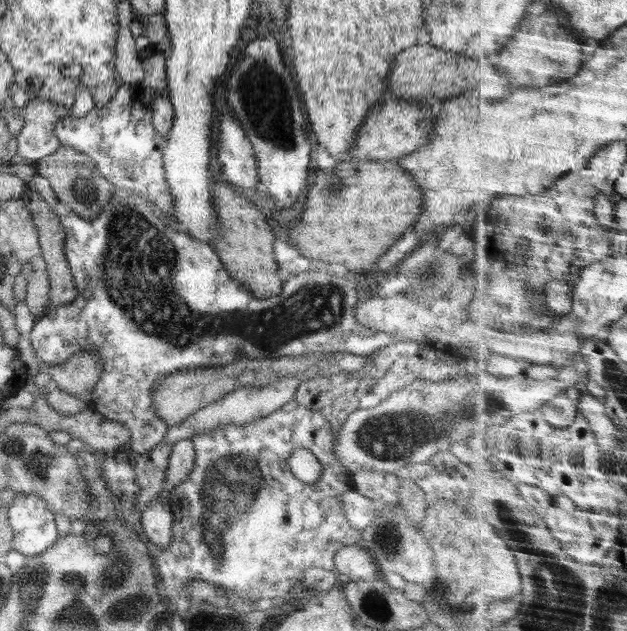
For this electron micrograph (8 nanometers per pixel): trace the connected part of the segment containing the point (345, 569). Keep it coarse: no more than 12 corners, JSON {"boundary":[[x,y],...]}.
{"boundary":[[347,545],[334,555],[335,569],[353,582],[370,581],[379,566],[362,547]]}

